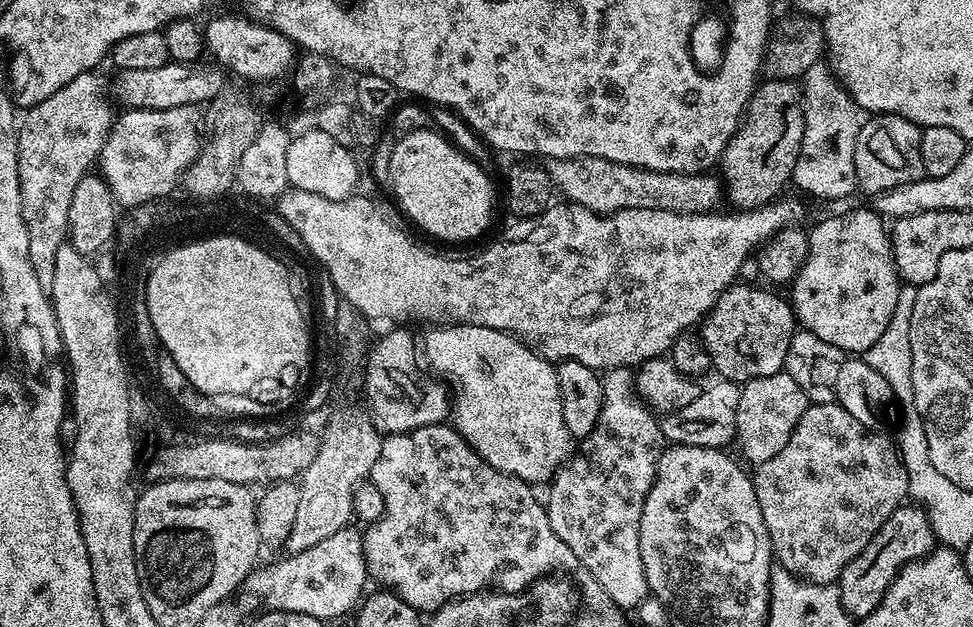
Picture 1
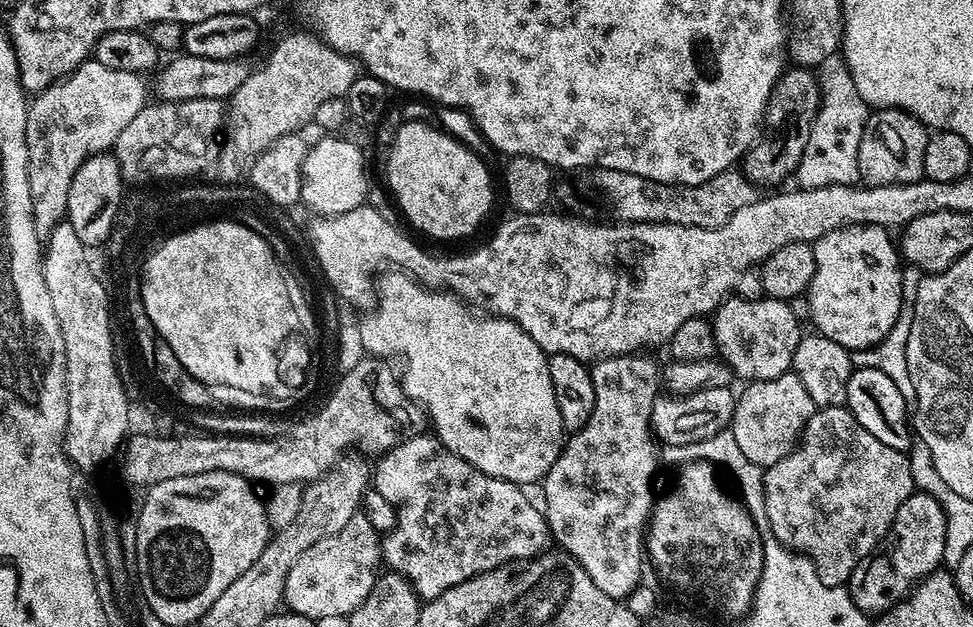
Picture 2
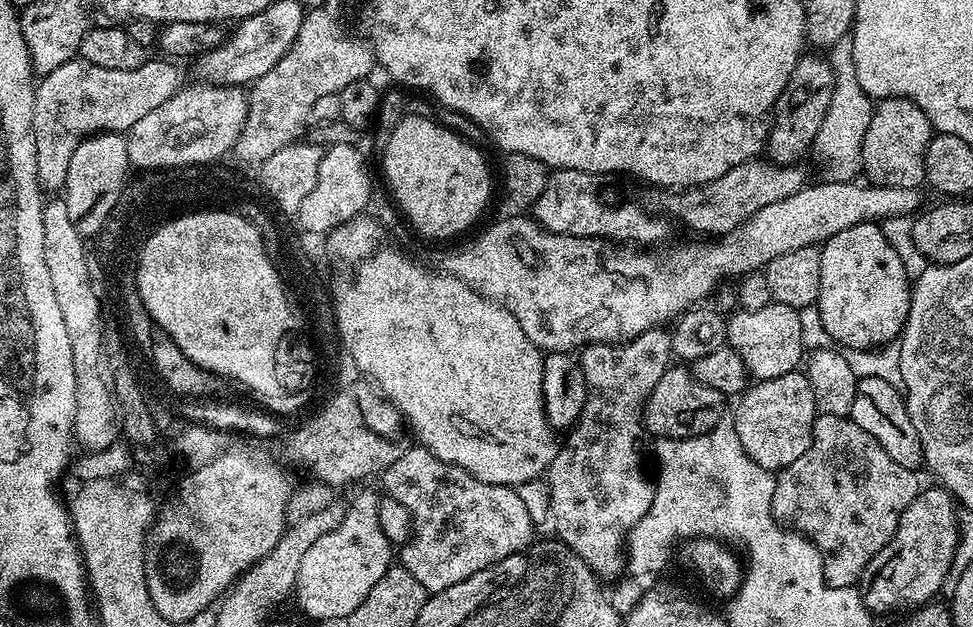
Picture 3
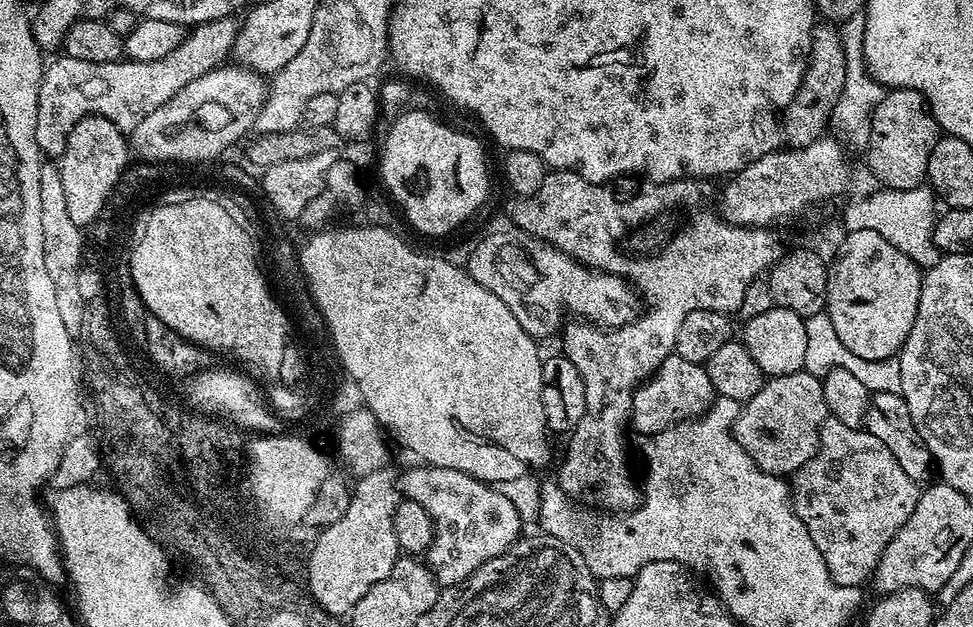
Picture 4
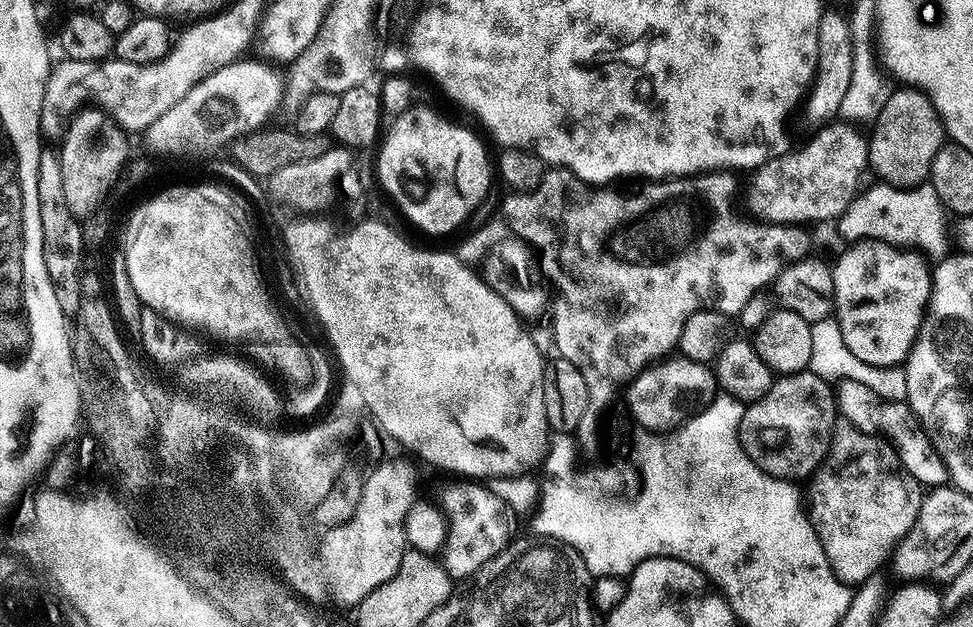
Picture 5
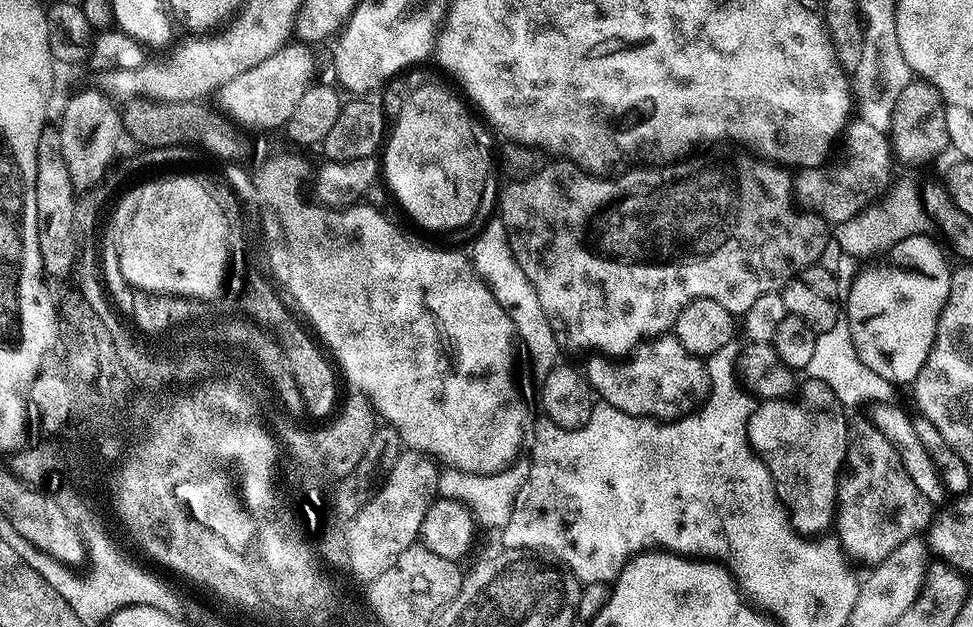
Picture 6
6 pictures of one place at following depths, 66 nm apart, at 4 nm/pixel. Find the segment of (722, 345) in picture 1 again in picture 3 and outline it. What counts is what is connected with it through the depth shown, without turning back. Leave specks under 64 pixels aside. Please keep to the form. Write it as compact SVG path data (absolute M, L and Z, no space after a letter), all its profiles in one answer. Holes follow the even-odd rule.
M775 302L762 306L762 310L740 308L733 316L727 317L727 322L727 347L734 349L738 358L746 362L749 377L756 380L769 380L778 378L782 374L790 374L801 367L806 349L802 342L797 309Z

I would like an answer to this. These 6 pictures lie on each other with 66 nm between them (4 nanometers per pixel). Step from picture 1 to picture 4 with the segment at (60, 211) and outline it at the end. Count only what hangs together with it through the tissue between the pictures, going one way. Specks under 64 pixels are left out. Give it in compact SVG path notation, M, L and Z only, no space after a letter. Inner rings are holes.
M229 18L195 25L185 35L178 50L170 50L166 58L154 62L124 58L115 64L103 64L57 55L57 60L45 67L38 90L36 137L41 153L48 158L59 158L66 150L68 135L76 123L87 116L104 116L121 130L136 128L148 114L154 114L154 110L170 102L182 86L221 67L229 59L238 31L238 24L234 21Z

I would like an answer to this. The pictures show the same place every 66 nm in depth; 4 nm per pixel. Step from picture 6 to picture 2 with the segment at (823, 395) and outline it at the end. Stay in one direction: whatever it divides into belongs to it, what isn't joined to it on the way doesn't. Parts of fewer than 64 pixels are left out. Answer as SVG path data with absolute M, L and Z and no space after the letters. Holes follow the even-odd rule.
M789 371L778 378L769 380L754 380L743 385L744 393L736 396L736 409L732 415L730 431L734 434L734 439L738 441L738 446L750 462L754 462L758 467L766 469L774 466L786 454L793 452L800 443L800 436L804 432L804 423L815 414L817 406L806 394L806 386L802 386L802 378L798 378L796 373Z

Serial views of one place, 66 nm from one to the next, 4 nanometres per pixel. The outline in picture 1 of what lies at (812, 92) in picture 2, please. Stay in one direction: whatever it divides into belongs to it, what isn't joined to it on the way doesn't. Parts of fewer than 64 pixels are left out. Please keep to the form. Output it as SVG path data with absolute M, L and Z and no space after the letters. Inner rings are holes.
M765 79L752 93L742 123L718 161L718 172L727 199L728 196L732 199L733 209L761 208L777 199L784 187L789 187L802 150L803 133L804 93L801 85L795 80Z

